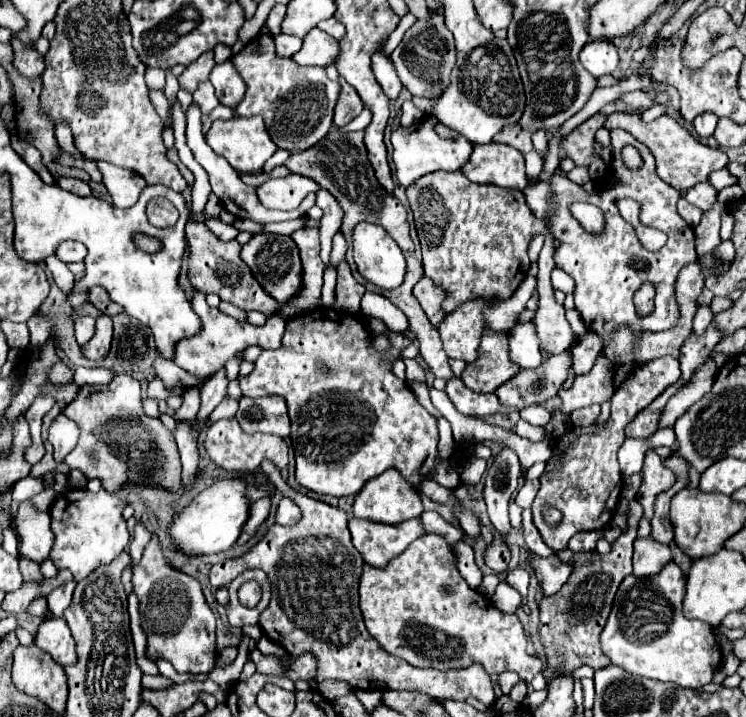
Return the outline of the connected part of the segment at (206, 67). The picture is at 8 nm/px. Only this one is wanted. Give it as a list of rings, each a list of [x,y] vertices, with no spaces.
[[[213,51],[203,53],[203,55],[201,55],[199,59],[195,59],[191,65],[187,65],[187,69],[183,71],[183,75],[179,77],[179,85],[193,93],[201,81],[207,81],[207,79],[209,79],[209,73],[211,73],[211,67],[213,67],[213,65],[215,65],[215,61],[213,61]]]

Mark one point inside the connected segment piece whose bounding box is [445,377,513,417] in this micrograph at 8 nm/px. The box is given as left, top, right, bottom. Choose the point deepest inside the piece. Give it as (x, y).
(477, 404)

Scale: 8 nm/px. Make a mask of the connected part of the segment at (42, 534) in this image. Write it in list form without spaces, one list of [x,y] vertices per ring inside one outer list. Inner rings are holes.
[[[23,501],[19,503],[13,523],[19,535],[19,555],[35,563],[49,559],[49,551],[55,541],[49,513],[39,513],[31,501]]]

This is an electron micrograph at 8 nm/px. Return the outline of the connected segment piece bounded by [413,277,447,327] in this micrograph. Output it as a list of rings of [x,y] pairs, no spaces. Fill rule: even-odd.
[[[423,277],[415,285],[413,295],[421,303],[421,309],[425,311],[431,325],[439,327],[439,321],[443,321],[443,317],[447,315],[447,313],[443,313],[443,307],[441,307],[441,303],[443,303],[443,287],[435,285],[429,277]]]

